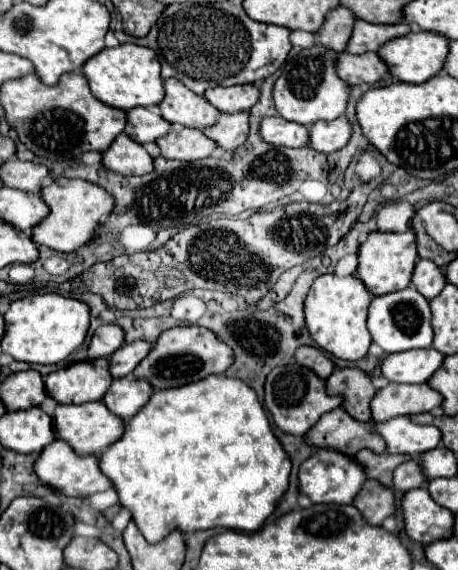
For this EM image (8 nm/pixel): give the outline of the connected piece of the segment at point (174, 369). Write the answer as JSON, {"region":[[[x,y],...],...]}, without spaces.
{"region":[[[173,327],[163,331],[163,335],[153,345],[151,353],[133,371],[137,379],[147,379],[153,389],[181,387],[203,379],[211,373],[225,373],[233,365],[233,349],[217,339],[217,335],[205,327]]]}

